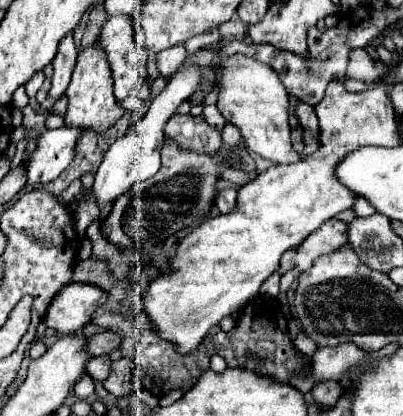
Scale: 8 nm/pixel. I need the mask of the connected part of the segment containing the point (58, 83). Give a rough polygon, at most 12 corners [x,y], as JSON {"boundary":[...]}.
{"boundary":[[64,37],[52,61],[54,77],[48,93],[60,99],[68,89],[78,49]]}

